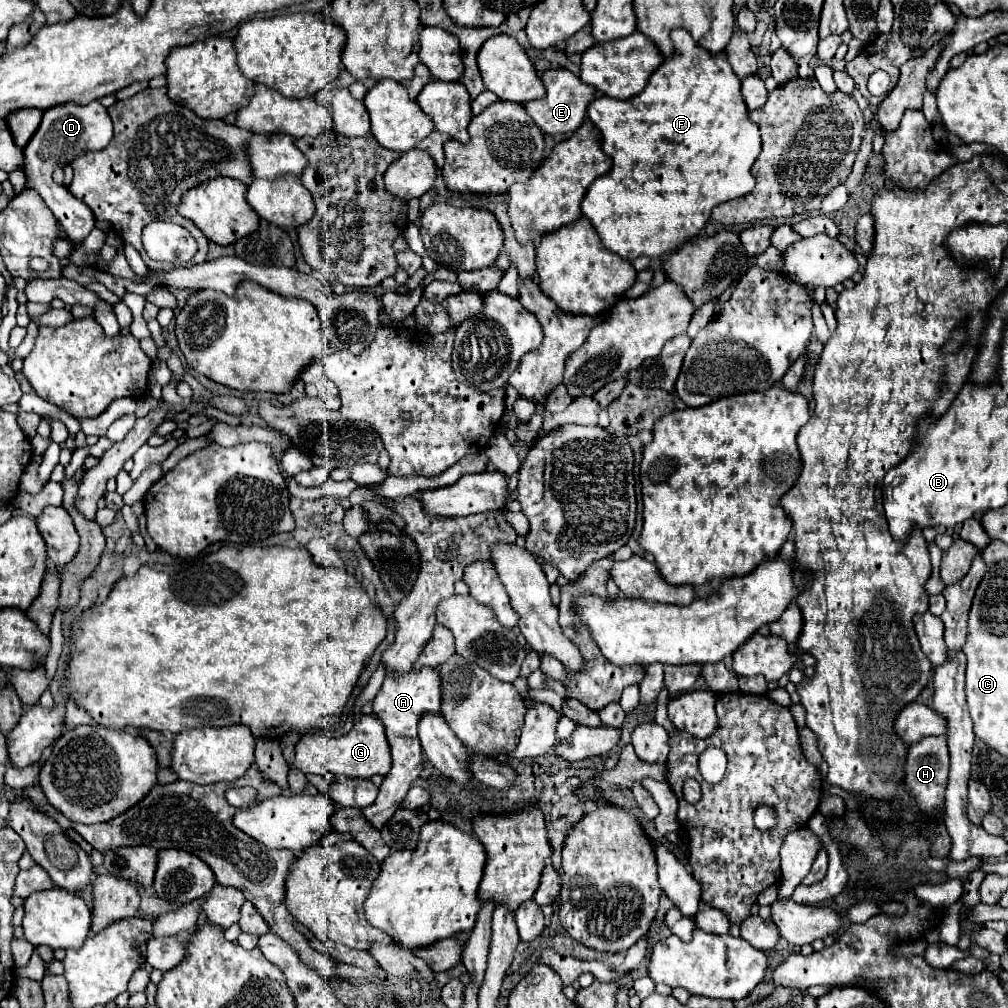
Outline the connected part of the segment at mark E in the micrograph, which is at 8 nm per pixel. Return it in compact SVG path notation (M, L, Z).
M545 69L541 73L541 81L545 85L545 97L537 101L527 101L523 107L527 109L527 115L535 121L535 125L545 135L557 135L557 133L573 133L581 127L585 121L585 113L589 103L593 101L595 89L585 85L577 75L573 75L567 69Z

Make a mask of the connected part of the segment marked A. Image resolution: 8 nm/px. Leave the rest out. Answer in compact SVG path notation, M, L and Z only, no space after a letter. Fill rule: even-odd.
M423 667L421 671L411 671L407 675L385 677L383 687L373 699L373 715L381 719L385 727L385 735L393 755L393 767L385 775L385 781L381 783L375 803L361 811L367 823L371 823L371 827L381 829L393 817L393 813L399 809L401 801L405 799L411 783L419 777L419 771L423 765L423 753L421 753L421 743L417 737L417 723L425 711L439 713L439 705L441 705L441 681L433 667Z

